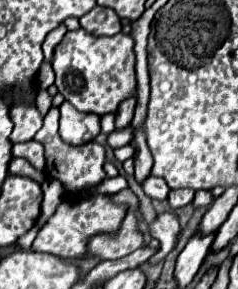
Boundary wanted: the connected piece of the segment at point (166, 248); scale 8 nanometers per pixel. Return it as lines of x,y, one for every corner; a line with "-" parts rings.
173,212
157,214
157,218
149,224
149,234
161,242
161,250
159,250
159,254
155,254
155,256
149,260
151,264
163,260
163,258
173,250
179,232
181,232
179,218
177,218

